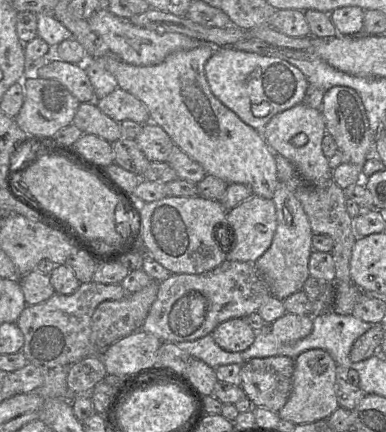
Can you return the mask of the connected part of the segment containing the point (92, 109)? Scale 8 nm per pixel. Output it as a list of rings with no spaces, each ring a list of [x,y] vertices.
[[[96,102],[80,103],[72,124],[83,134],[97,135],[109,143],[122,138],[120,123],[102,113]]]

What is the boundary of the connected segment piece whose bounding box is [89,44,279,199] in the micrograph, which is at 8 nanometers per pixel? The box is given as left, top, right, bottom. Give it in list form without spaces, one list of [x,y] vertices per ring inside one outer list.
[[[202,44],[197,48],[191,50],[180,50],[168,55],[165,60],[154,66],[135,66],[128,64],[122,61],[119,57],[113,54],[104,54],[100,57],[89,58],[95,59],[95,61],[109,73],[111,73],[118,82],[118,87],[129,92],[140,101],[142,101],[150,114],[150,122],[159,125],[164,131],[170,136],[172,141],[176,146],[178,146],[184,153],[186,153],[192,160],[200,164],[205,170],[207,175],[216,176],[224,180],[228,184],[245,184],[252,188],[252,191],[255,196],[259,196],[266,199],[272,199],[275,193],[275,190],[279,184],[277,177],[277,167],[276,160],[274,158],[275,153],[269,148],[265,142],[261,133],[257,132],[255,129],[244,123],[236,113],[226,107],[221,101],[219,101],[212,93],[210,86],[208,84],[206,75],[205,75],[205,64],[209,58],[215,52],[215,47],[211,44]]]

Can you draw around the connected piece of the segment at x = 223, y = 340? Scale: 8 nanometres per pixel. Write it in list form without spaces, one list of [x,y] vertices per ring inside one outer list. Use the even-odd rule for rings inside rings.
[[[232,318],[220,323],[211,335],[223,350],[241,352],[253,344],[257,332],[244,319]]]

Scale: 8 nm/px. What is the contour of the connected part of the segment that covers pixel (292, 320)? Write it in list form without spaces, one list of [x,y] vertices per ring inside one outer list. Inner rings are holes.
[[[286,313],[269,325],[270,333],[283,344],[293,344],[308,336],[313,329],[313,317]]]

